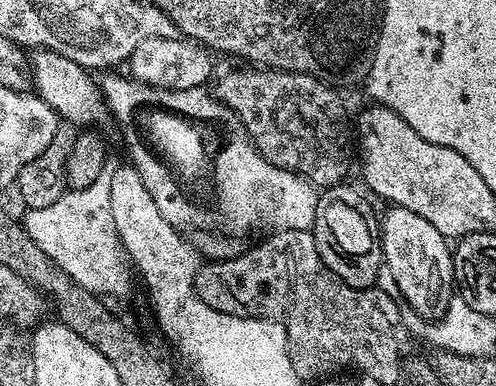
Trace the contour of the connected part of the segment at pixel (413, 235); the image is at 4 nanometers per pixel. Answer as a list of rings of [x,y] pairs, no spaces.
[[[395,206],[387,209],[389,212],[382,216],[382,243],[384,245],[384,268],[392,275],[392,280],[396,283],[395,291],[402,297],[403,303],[413,308],[416,312],[428,312],[440,299],[443,301],[444,287],[453,283],[452,275],[452,253],[449,241],[438,230],[434,230],[434,226],[430,226],[430,222],[426,222],[426,218],[418,218],[418,214],[414,214],[405,208],[397,208]]]

